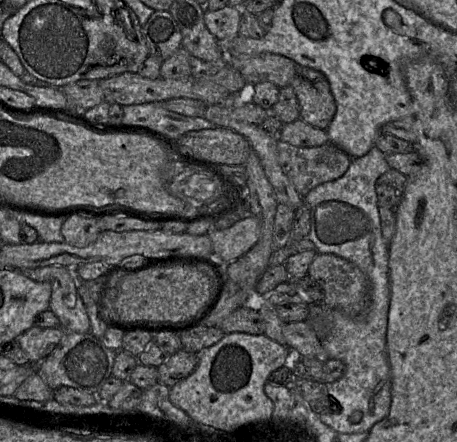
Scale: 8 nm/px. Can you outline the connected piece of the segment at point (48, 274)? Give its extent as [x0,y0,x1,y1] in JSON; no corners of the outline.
[16,266,90,332]

